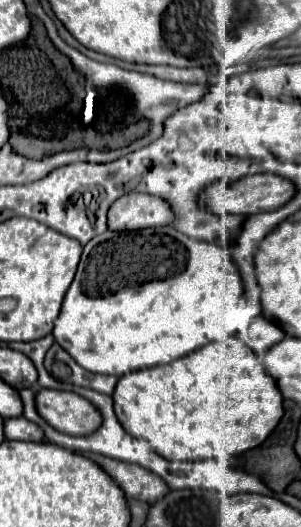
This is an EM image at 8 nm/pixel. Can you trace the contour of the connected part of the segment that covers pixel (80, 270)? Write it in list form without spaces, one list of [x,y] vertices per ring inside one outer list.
[[[155,227],[155,229],[139,229],[139,231],[105,231],[97,237],[93,237],[85,247],[83,247],[83,255],[81,255],[81,261],[79,261],[79,267],[77,267],[77,275],[65,295],[65,301],[63,301],[63,307],[61,307],[61,315],[55,323],[55,329],[53,329],[53,337],[55,341],[79,363],[83,365],[83,369],[91,371],[91,373],[105,373],[105,375],[125,375],[125,373],[131,373],[131,371],[137,371],[137,369],[145,369],[145,367],[155,367],[155,365],[163,365],[163,363],[171,363],[199,347],[205,347],[209,343],[215,343],[215,341],[229,341],[229,339],[239,339],[243,341],[249,327],[242,327],[242,315],[247,317],[257,317],[261,314],[261,304],[259,295],[259,309],[251,307],[249,303],[249,293],[243,285],[243,279],[241,279],[241,273],[237,269],[237,265],[231,261],[227,249],[219,243],[205,243],[205,241],[197,241],[197,239],[191,239],[187,235],[183,235],[181,231],[177,231],[175,227]]]

